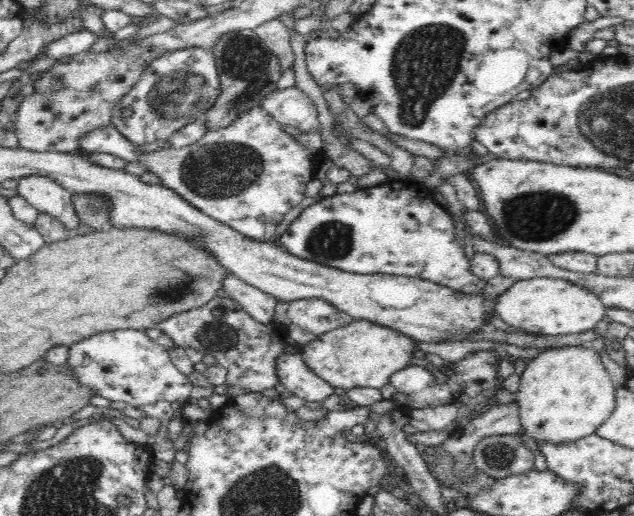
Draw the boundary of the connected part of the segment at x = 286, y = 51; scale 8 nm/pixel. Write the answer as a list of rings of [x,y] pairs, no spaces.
[[[269,20],[254,29],[251,34],[264,42],[266,48],[279,58],[283,63],[281,71],[287,72],[287,69],[293,68],[295,55],[291,46],[291,33],[281,20]]]

